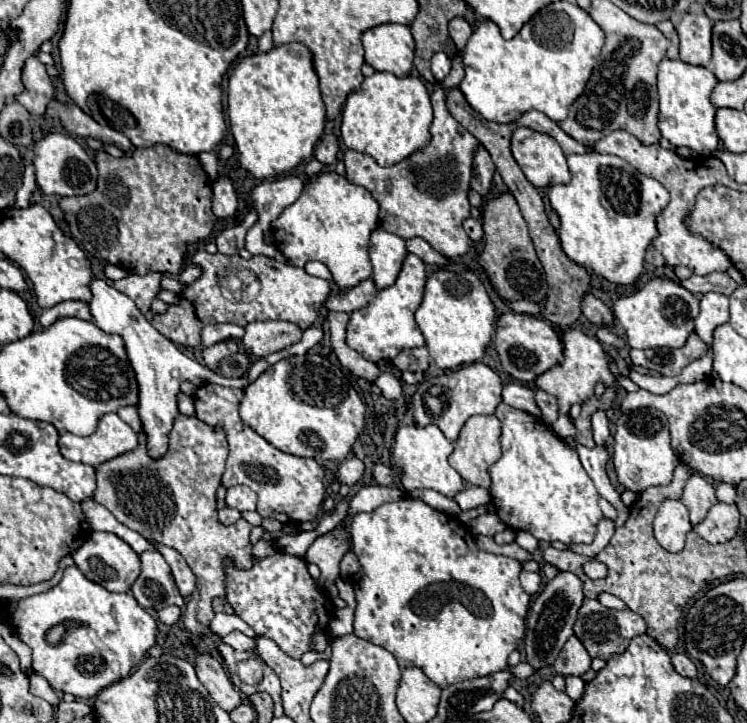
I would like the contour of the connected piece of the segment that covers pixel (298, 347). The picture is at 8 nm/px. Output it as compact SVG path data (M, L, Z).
M94 279L92 285L92 301L90 301L90 311L94 317L94 323L104 331L104 333L114 333L120 335L124 339L124 347L128 353L128 359L134 367L136 379L138 379L138 389L140 389L140 401L138 401L138 413L144 425L144 433L148 435L148 453L152 457L162 457L166 453L166 445L168 445L168 431L172 429L174 417L178 415L178 407L176 407L176 393L180 391L180 381L188 379L194 385L206 385L206 383L218 383L218 385L226 385L226 387L246 387L250 381L254 381L266 367L274 365L280 357L286 355L302 355L306 353L310 347L314 347L318 341L322 341L324 331L316 325L312 325L310 329L304 331L304 337L300 343L280 351L280 353L272 353L268 359L260 359L254 361L252 369L248 371L246 377L240 379L226 379L222 375L218 375L216 371L200 365L198 361L186 357L182 351L178 351L174 347L174 343L170 339L166 339L164 335L160 335L148 321L146 317L138 311L138 307L134 305L134 301L130 301L130 297L126 297L124 293L116 291L114 287L110 287L104 279Z

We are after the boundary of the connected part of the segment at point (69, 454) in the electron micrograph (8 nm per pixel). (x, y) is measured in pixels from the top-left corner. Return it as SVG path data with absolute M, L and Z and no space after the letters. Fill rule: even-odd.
M106 413L96 431L88 437L78 437L72 433L60 435L60 451L70 461L80 461L86 465L100 465L122 453L132 451L138 445L138 437L130 425L126 425L118 413Z

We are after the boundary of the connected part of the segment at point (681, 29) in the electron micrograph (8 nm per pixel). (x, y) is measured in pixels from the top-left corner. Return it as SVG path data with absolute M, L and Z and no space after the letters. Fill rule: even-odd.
M684 13L676 25L680 37L680 59L690 65L708 67L712 57L712 19L706 13Z

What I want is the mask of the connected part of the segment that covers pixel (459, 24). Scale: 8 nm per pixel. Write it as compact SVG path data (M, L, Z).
M452 19L448 29L450 29L450 37L454 39L456 47L458 47L458 49L462 49L462 45L466 45L466 41L470 39L472 27L470 27L464 19Z

